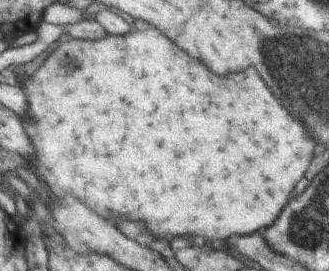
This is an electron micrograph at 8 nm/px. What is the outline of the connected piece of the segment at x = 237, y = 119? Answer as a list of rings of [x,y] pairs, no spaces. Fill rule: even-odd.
[[[156,27],[133,28],[126,36],[109,34],[106,38],[95,41],[72,38],[60,44],[38,69],[36,68],[29,77],[20,79],[17,84],[24,89],[27,108],[31,108],[32,116],[31,120],[21,118],[35,147],[35,155],[27,159],[29,166],[26,169],[34,172],[35,167],[43,174],[52,190],[51,193],[58,199],[61,197],[78,199],[112,224],[114,222],[109,220],[111,217],[143,222],[156,239],[162,238],[164,242],[178,245],[188,236],[208,236],[213,240],[225,240],[235,235],[251,236],[258,231],[269,229],[270,224],[284,210],[290,192],[294,190],[296,182],[304,176],[304,168],[312,158],[312,144],[310,140],[306,140],[304,128],[292,116],[288,116],[288,112],[280,112],[284,104],[280,104],[280,100],[272,94],[272,90],[264,84],[264,80],[258,76],[254,68],[232,76],[216,76],[200,60],[192,58],[188,52],[168,42]]]

